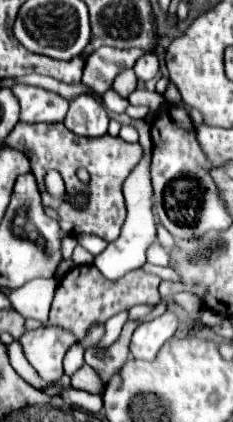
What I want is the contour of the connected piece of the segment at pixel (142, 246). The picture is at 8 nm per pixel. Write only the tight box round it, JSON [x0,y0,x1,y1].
[94,152,156,282]

